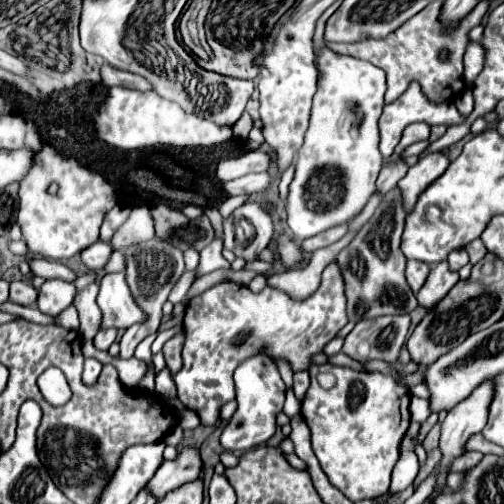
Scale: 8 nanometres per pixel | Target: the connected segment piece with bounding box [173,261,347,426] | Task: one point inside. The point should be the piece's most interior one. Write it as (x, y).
(223, 325)

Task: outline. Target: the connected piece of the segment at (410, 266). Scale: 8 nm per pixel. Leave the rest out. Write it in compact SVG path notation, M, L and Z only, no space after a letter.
M407 261L405 277L407 277L407 283L409 283L409 287L411 287L413 293L417 293L421 289L421 285L425 283L425 275L429 275L429 265L427 263Z

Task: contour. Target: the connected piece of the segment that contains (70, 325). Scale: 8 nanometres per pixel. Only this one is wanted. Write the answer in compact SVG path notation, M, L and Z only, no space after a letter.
M71 305L69 309L65 309L57 319L59 319L57 323L59 323L59 325L63 325L63 327L67 327L67 329L75 329L75 331L77 331L77 327L79 327L77 311L73 311L73 305Z

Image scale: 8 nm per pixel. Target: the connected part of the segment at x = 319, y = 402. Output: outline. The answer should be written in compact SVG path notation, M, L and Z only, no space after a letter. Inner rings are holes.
M311 365L311 387L305 393L301 403L301 415L311 431L311 447L315 457L321 463L323 473L327 475L329 483L337 487L347 499L361 501L373 499L383 495L391 483L391 471L399 459L399 445L403 435L407 433L407 415L409 415L409 387L399 383L397 377L391 373L379 371L355 371L351 367L337 367L337 365ZM331 373L335 375L335 385L325 389L319 385L317 375Z

